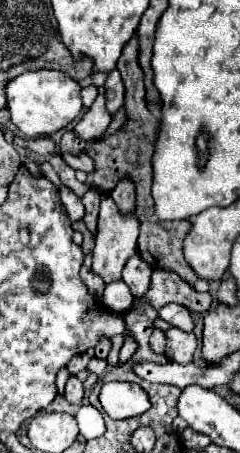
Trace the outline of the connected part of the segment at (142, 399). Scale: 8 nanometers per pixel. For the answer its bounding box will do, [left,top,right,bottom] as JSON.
[100,382,152,420]

